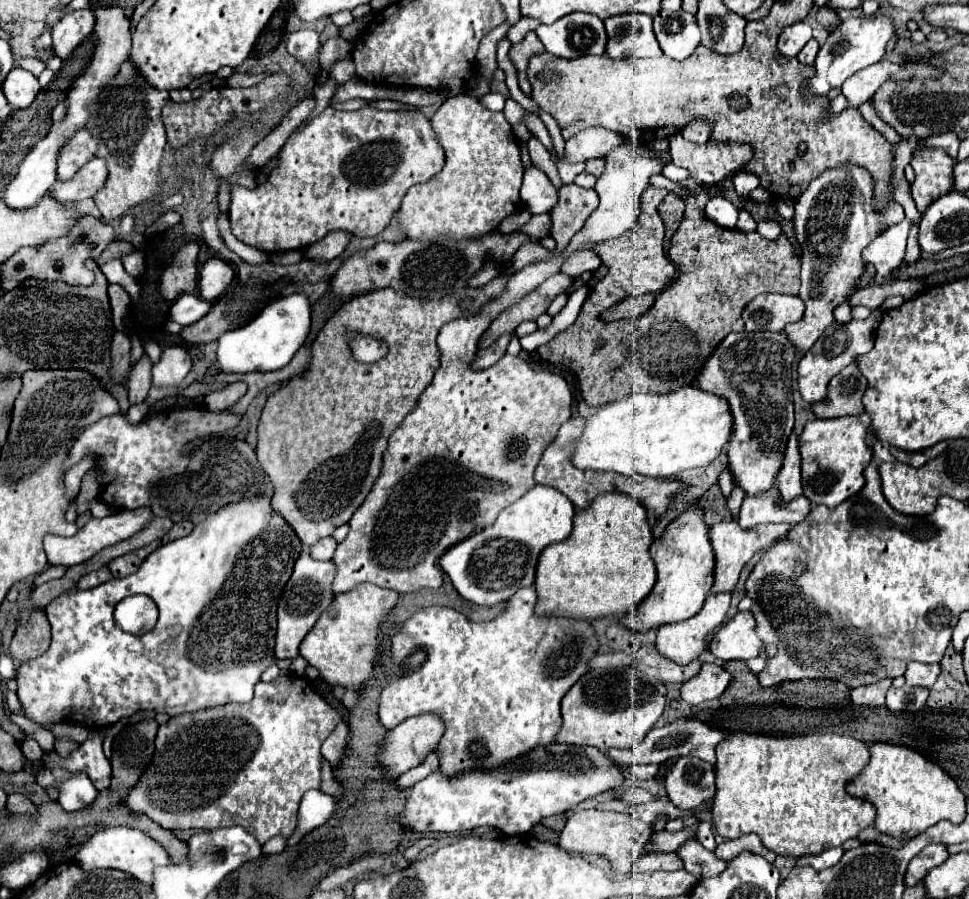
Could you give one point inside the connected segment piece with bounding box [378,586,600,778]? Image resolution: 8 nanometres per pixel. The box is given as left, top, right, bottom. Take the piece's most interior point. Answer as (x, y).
(523, 664)

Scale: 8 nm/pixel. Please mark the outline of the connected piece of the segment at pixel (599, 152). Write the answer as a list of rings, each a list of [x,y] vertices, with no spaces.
[[[588,128],[566,142],[564,160],[570,164],[576,164],[576,162],[584,162],[588,158],[602,158],[612,148],[616,148],[616,144],[620,144],[620,142],[622,142],[620,136],[610,130]]]

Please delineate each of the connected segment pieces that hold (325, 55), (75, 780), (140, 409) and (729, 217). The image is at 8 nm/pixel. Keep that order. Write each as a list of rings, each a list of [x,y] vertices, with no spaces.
[[[336,36],[336,38],[330,38],[322,50],[320,50],[320,66],[324,70],[330,70],[330,66],[340,60],[342,56],[346,56],[350,52],[350,46],[348,42],[342,38],[342,36]]]
[[[72,774],[70,780],[60,784],[58,802],[62,804],[64,810],[74,812],[90,806],[96,796],[98,796],[98,790],[86,774]]]
[[[136,404],[136,406],[130,406],[126,418],[128,418],[130,422],[142,422],[142,420],[148,416],[148,412],[150,412],[148,404],[140,404],[140,406]]]
[[[712,198],[706,204],[706,216],[720,226],[734,228],[736,220],[738,220],[738,208],[732,202],[728,202],[726,198]]]

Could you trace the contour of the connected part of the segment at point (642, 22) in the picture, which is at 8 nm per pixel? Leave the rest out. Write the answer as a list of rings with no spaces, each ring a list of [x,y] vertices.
[[[628,12],[622,16],[610,16],[604,20],[608,32],[608,50],[610,58],[624,58],[630,54],[660,56],[662,50],[654,40],[652,16],[640,12]]]

